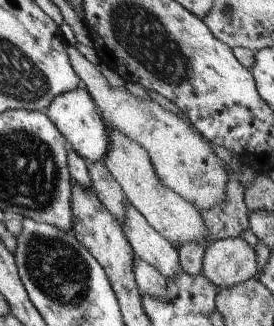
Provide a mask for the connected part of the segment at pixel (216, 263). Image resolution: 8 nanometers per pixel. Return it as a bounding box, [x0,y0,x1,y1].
[201,237,256,286]

